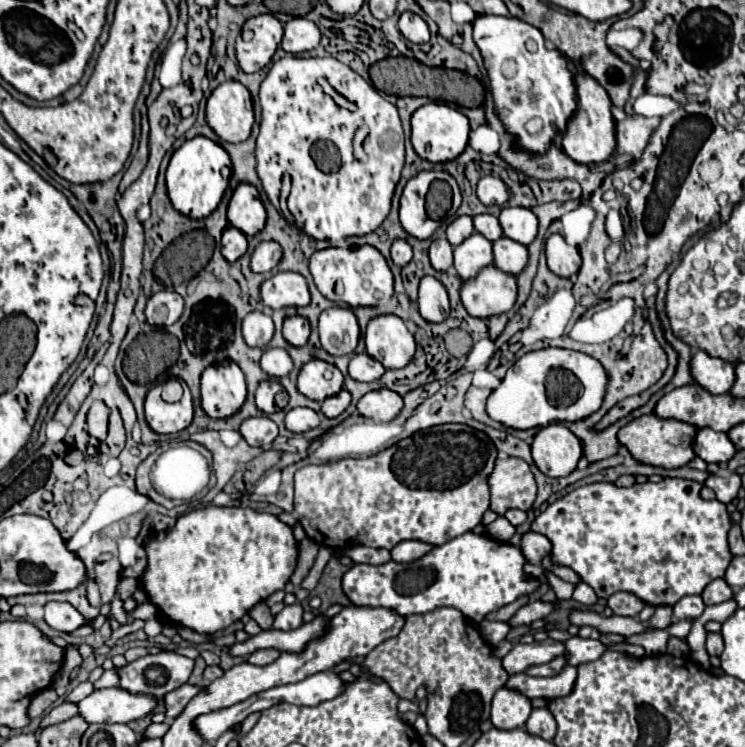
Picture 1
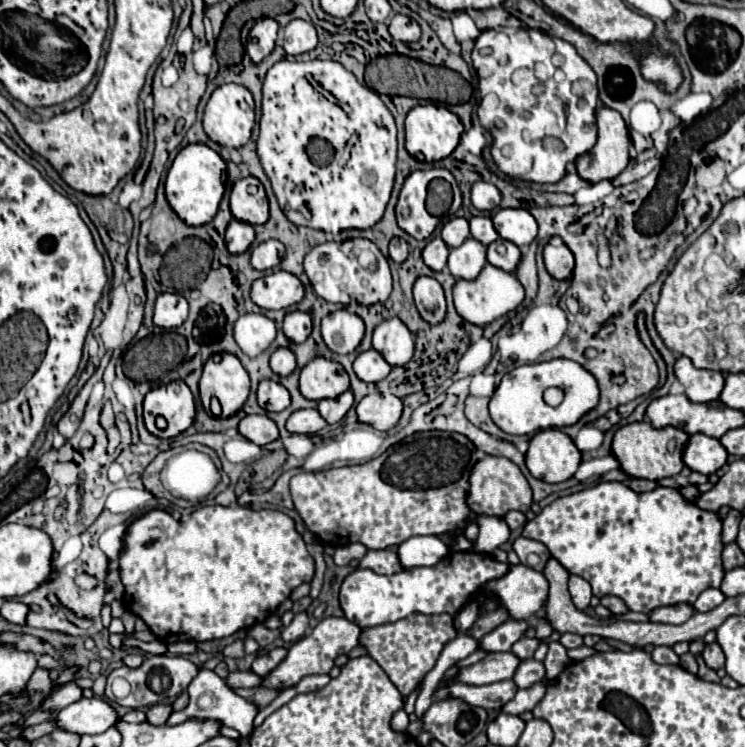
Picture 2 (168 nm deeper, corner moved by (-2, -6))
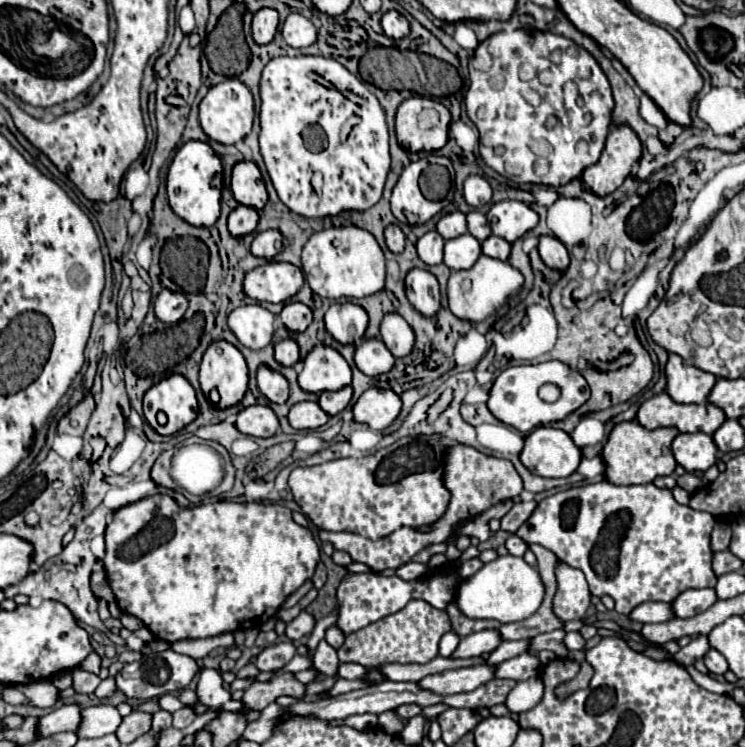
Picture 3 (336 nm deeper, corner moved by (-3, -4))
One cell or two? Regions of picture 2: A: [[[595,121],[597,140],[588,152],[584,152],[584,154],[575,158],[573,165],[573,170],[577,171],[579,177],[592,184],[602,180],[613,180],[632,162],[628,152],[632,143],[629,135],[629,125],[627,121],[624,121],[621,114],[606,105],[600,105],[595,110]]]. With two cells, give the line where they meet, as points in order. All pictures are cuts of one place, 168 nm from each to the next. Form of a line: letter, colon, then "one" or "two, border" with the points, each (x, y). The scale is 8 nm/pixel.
A: one

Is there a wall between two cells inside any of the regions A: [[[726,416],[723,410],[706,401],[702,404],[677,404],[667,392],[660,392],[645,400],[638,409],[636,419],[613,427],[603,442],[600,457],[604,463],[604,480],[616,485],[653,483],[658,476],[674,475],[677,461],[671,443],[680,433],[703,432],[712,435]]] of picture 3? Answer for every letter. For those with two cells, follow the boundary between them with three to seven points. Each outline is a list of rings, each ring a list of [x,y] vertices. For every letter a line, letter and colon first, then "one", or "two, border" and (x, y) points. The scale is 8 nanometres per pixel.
A: two, border (635, 421), (638, 421), (648, 429), (671, 426), (679, 433)

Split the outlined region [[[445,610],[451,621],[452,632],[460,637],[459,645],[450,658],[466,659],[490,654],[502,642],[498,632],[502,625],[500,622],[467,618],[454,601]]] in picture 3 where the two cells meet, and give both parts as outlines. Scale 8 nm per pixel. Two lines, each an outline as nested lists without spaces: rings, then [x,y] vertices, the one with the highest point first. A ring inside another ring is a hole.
[[[454,601],[448,604],[445,610],[451,621],[452,632],[455,632],[460,638],[482,630],[499,629],[502,625],[495,620],[467,618]]]
[[[498,629],[482,630],[474,634],[468,634],[468,636],[460,638],[459,645],[450,658],[466,659],[490,654],[499,646],[500,642],[502,642],[502,639]]]

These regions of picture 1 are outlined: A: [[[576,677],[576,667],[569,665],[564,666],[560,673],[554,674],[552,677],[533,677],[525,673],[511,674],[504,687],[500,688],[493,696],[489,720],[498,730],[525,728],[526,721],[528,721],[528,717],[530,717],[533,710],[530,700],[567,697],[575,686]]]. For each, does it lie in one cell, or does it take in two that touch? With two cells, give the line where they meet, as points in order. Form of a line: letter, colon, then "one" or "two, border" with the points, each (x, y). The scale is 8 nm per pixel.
A: two, border (504, 687), (519, 691), (529, 700)

